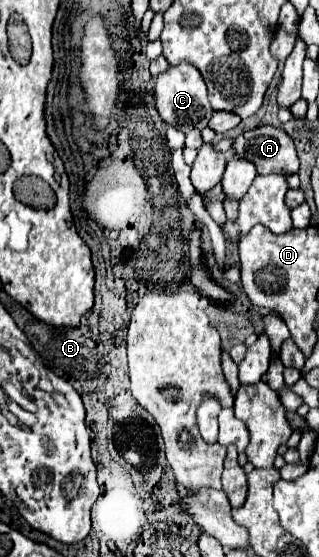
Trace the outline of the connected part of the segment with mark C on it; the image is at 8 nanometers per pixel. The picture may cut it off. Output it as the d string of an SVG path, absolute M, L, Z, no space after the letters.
M183 62L183 66L171 66L167 72L155 78L155 106L159 110L159 116L163 122L175 128L197 128L203 130L213 114L209 98L207 98L207 88L205 82L191 64Z

